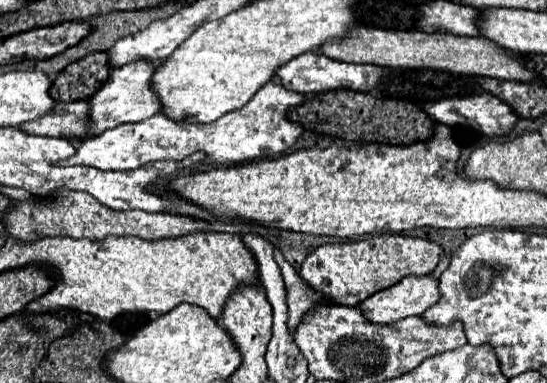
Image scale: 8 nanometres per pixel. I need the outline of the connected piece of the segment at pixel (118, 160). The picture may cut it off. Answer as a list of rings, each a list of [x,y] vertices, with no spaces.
[[[277,81],[265,83],[253,99],[235,111],[225,113],[213,123],[193,123],[189,119],[171,119],[165,113],[157,113],[151,119],[139,123],[123,123],[121,127],[103,131],[97,137],[89,137],[77,145],[77,153],[63,161],[63,165],[89,165],[97,169],[125,171],[137,169],[153,161],[181,161],[195,151],[207,153],[207,163],[247,163],[263,157],[283,155],[289,147],[295,145],[299,135],[303,133],[301,123],[293,123],[287,119],[289,107],[297,107],[307,97],[301,93],[287,91]]]

